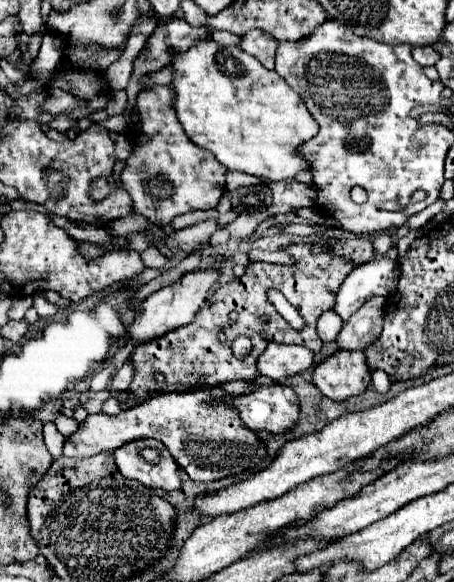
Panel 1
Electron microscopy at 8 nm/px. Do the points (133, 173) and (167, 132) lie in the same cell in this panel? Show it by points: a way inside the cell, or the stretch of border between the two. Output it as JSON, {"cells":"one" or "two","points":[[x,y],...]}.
{"cells":"one","points":[[149,158]]}

